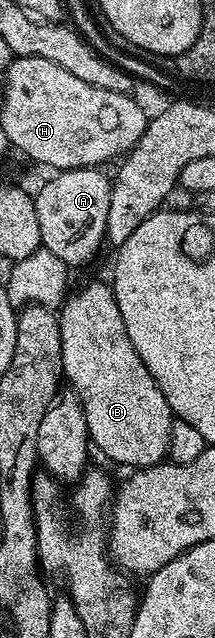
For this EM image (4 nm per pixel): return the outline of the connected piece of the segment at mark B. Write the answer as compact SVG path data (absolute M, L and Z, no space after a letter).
M91 282L76 294L68 293L58 316L63 376L85 412L87 437L94 449L105 452L112 463L131 466L127 468L159 465L171 449L173 415L125 332L114 289L108 283Z

